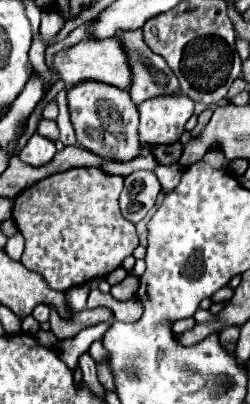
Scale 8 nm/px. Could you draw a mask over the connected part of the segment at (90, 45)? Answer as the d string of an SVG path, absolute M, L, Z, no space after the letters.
M108 38L108 40L82 40L76 46L72 46L66 52L58 52L54 56L54 66L60 72L60 78L68 84L68 86L76 86L80 82L86 80L94 80L94 82L102 82L102 84L110 84L116 88L124 88L128 90L132 84L132 72L130 72L130 64L128 64L128 56L120 44L118 38Z

